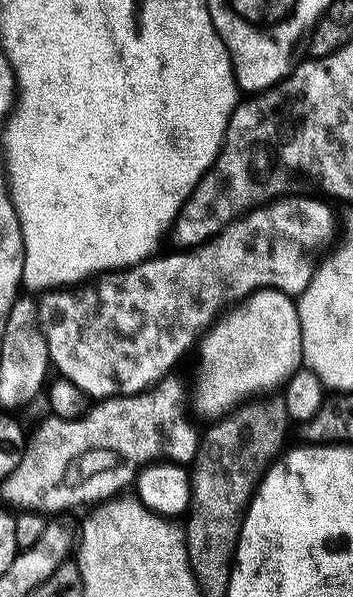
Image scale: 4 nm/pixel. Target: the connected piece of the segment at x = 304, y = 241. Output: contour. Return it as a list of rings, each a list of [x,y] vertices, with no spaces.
[[[297,195],[295,197],[282,197],[279,201],[269,201],[266,205],[252,210],[245,214],[233,225],[228,225],[211,237],[209,241],[203,241],[201,245],[181,248],[180,253],[168,253],[165,257],[153,255],[140,264],[131,266],[115,275],[107,276],[96,293],[76,293],[80,291],[48,291],[39,298],[40,325],[43,327],[48,344],[48,359],[54,366],[55,372],[61,377],[70,379],[74,387],[78,387],[90,399],[107,399],[109,397],[129,397],[131,393],[143,393],[153,383],[161,381],[164,377],[173,372],[172,369],[188,352],[193,352],[194,346],[204,337],[214,325],[218,318],[229,307],[235,307],[240,302],[246,300],[250,294],[256,293],[260,289],[277,289],[289,295],[299,295],[306,291],[306,287],[315,276],[318,266],[326,251],[324,248],[332,241],[332,236],[336,233],[336,217],[332,214],[332,209],[327,200],[321,199],[316,195]]]

